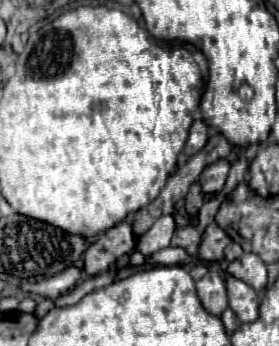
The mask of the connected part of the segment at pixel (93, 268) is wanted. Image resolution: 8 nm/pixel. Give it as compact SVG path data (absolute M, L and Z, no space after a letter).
M120 223L108 231L104 231L94 245L88 247L84 255L84 273L86 275L98 275L104 273L110 265L114 265L118 259L134 251L136 237L132 233L130 223Z

